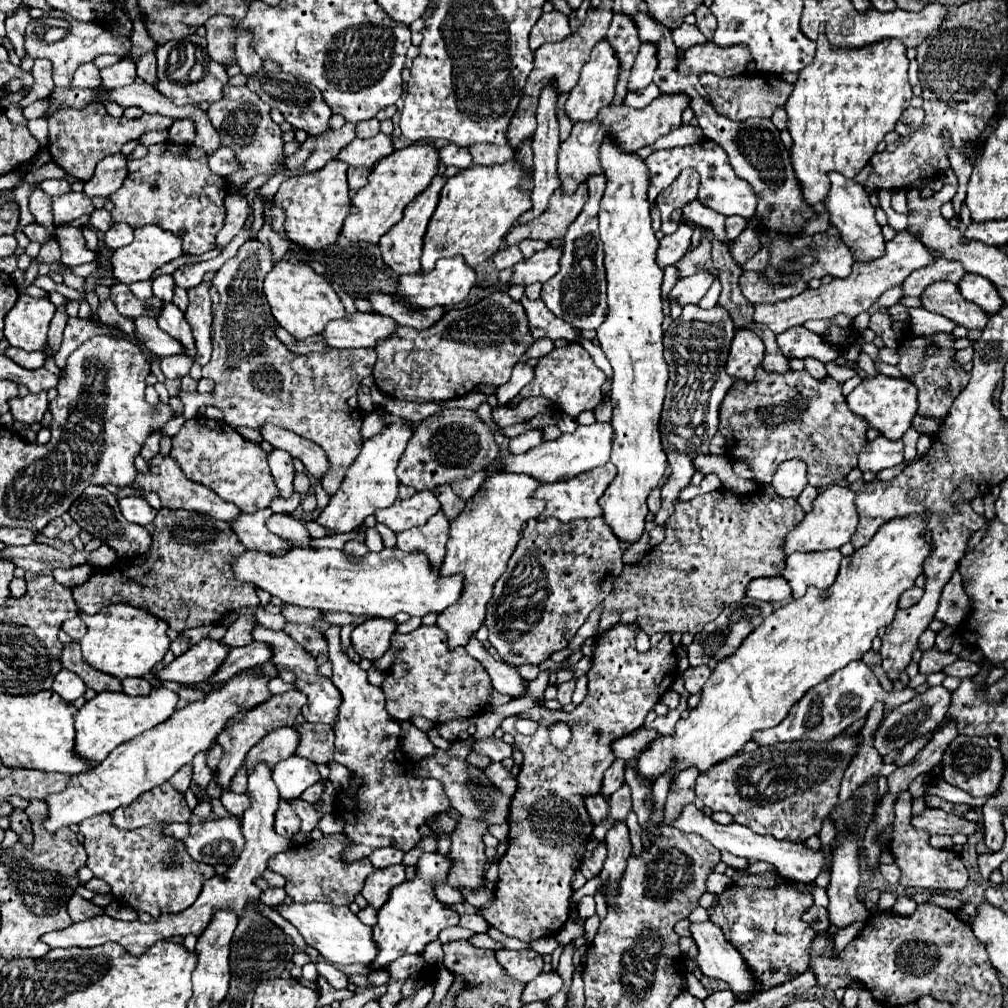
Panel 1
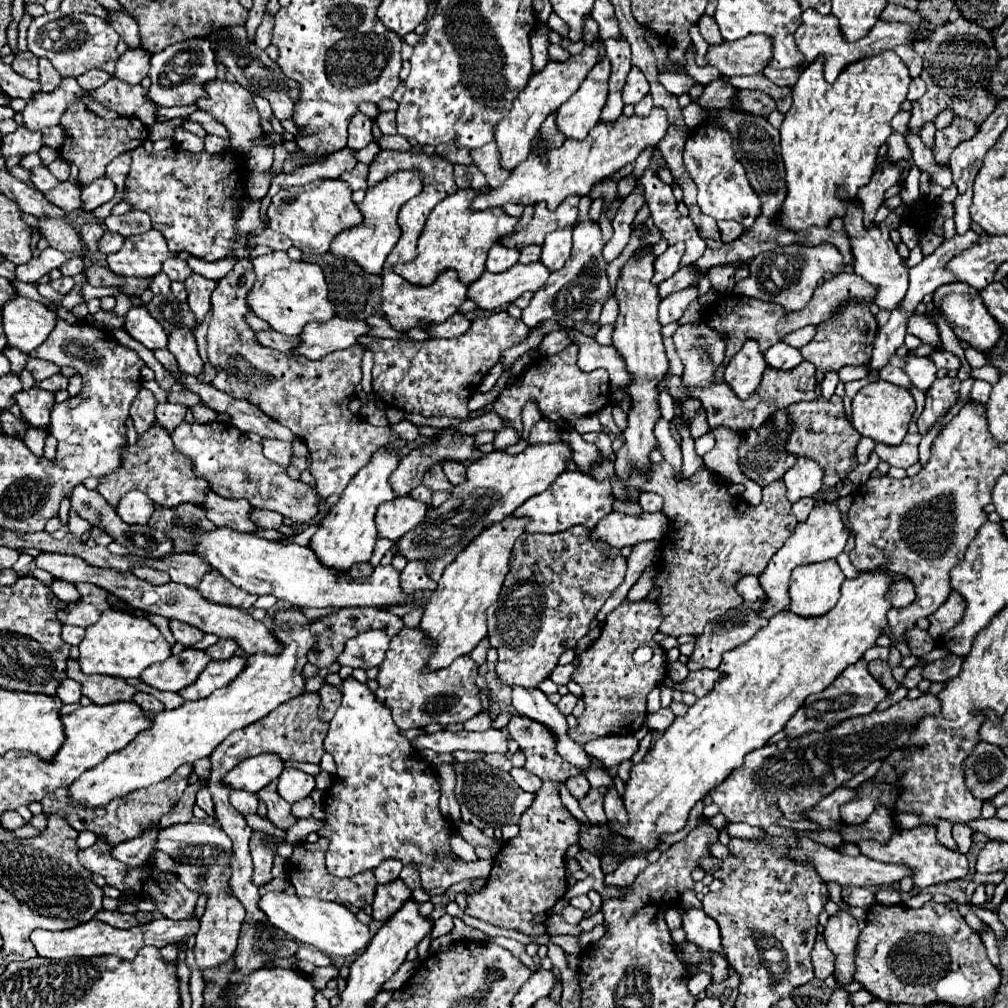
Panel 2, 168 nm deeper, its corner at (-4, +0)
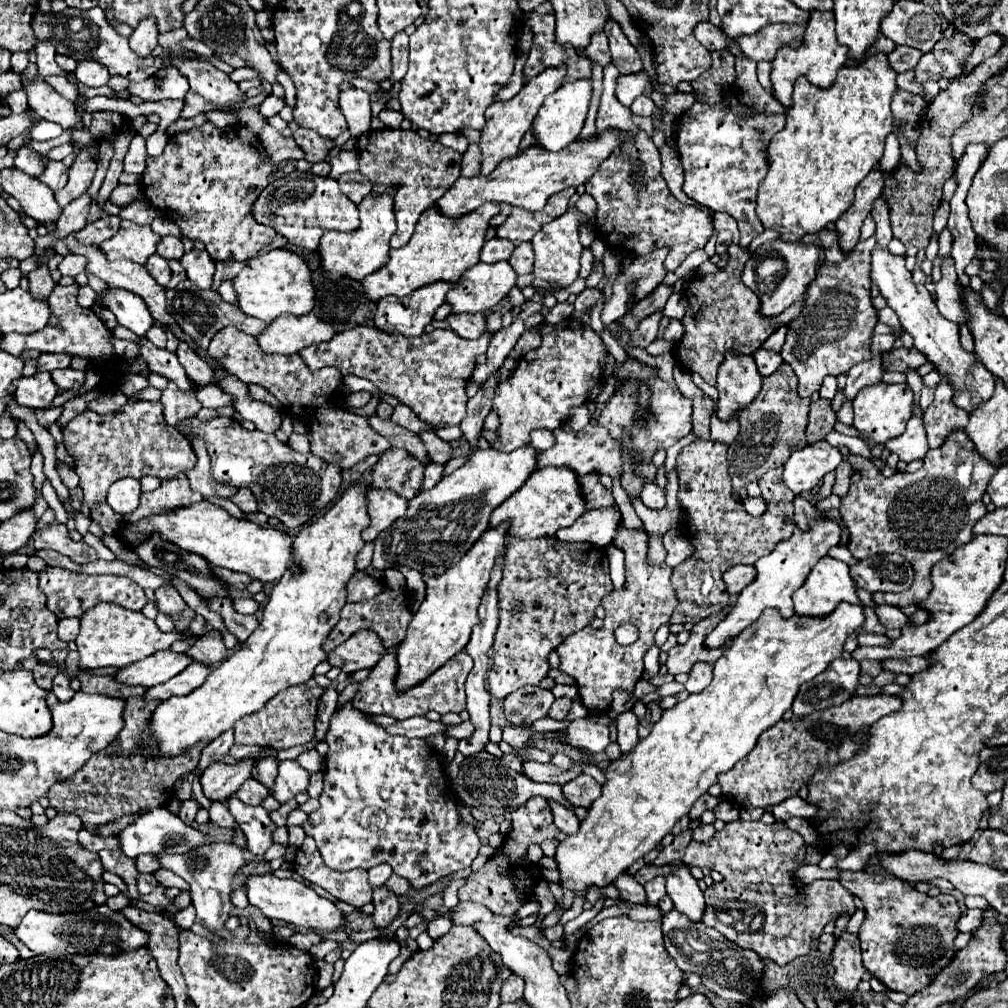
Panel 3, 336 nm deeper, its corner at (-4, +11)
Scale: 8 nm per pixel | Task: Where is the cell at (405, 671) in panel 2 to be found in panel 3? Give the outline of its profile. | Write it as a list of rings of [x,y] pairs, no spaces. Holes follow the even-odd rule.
[[[388,650],[386,658],[380,658],[380,662],[370,670],[368,678],[360,684],[352,706],[364,714],[386,714],[396,720],[406,720],[410,716],[426,714],[428,710],[436,710],[440,716],[448,712],[462,712],[466,708],[466,694],[464,694],[464,682],[466,676],[472,670],[472,658],[468,658],[466,652],[458,652],[448,664],[436,670],[430,678],[426,678],[422,684],[406,690],[406,692],[396,692],[394,688],[394,678],[396,678],[396,650]]]

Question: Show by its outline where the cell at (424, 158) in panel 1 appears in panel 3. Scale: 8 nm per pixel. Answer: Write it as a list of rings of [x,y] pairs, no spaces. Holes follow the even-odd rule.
[[[388,190],[380,196],[370,192],[360,204],[360,228],[354,232],[328,232],[324,238],[320,238],[318,254],[320,254],[320,266],[328,274],[328,280],[336,282],[342,276],[352,280],[364,280],[368,274],[380,270],[388,262],[390,252],[390,238],[396,232],[396,220],[392,214],[392,196],[394,190]]]

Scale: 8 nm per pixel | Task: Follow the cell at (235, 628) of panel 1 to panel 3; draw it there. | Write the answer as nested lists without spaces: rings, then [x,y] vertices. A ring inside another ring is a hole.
[[[218,630],[210,632],[210,634],[204,634],[200,636],[194,646],[190,646],[186,650],[186,654],[194,660],[194,662],[200,662],[200,664],[216,664],[216,662],[222,662],[226,658],[226,646],[224,646],[224,640],[222,640],[222,634]]]

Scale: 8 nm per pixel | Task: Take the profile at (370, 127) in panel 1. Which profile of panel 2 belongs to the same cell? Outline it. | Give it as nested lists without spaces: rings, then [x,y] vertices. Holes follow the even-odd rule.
[[[358,113],[356,117],[352,117],[352,121],[348,125],[348,147],[358,151],[358,149],[366,147],[370,141],[374,141],[372,125],[374,125],[374,121],[370,117],[366,117],[364,113]]]

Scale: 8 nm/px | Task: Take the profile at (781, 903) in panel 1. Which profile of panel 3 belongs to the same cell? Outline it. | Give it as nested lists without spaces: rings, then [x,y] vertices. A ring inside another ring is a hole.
[[[744,820],[728,822],[706,842],[692,840],[682,861],[689,867],[692,865],[718,870],[724,876],[722,884],[714,884],[704,892],[706,910],[702,922],[718,930],[722,936],[726,936],[740,948],[750,948],[762,958],[770,958],[780,966],[816,950],[824,926],[828,922],[834,922],[842,914],[852,916],[856,912],[856,906],[854,896],[848,890],[844,890],[844,886],[840,886],[838,880],[816,880],[812,884],[802,884],[796,878],[798,866],[794,860],[800,858],[800,854],[804,854],[804,850],[800,850],[800,842],[804,842],[804,838],[798,832],[786,828],[784,822],[774,822],[766,826],[762,822]]]

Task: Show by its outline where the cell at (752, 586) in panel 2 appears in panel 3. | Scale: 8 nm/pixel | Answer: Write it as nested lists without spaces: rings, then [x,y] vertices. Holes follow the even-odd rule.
[[[734,566],[728,572],[724,572],[724,582],[726,582],[726,590],[728,594],[738,594],[748,582],[752,582],[756,576],[754,566]]]

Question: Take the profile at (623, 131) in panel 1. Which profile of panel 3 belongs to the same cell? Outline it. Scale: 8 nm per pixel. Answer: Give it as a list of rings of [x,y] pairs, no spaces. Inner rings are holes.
[[[608,130],[598,138],[590,138],[586,142],[572,142],[568,148],[552,154],[542,154],[542,150],[536,152],[534,146],[530,146],[524,154],[500,162],[500,166],[496,166],[496,170],[488,176],[474,176],[474,178],[460,176],[448,188],[448,192],[436,202],[436,206],[440,214],[450,218],[460,218],[476,210],[484,202],[498,202],[498,204],[506,202],[510,206],[520,206],[530,212],[542,210],[552,194],[562,192],[568,186],[576,188],[584,184],[598,170],[598,166],[612,154],[612,150],[626,140],[630,140],[628,134]]]

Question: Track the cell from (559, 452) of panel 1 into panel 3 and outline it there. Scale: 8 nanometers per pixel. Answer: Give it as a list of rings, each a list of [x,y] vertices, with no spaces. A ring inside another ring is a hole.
[[[532,444],[520,446],[518,450],[504,454],[494,448],[488,450],[476,450],[472,458],[458,470],[454,470],[450,476],[444,476],[438,486],[430,490],[422,490],[416,498],[408,500],[406,518],[402,516],[396,520],[380,538],[374,540],[374,556],[372,566],[376,570],[388,570],[394,566],[410,566],[418,570],[424,576],[438,576],[444,574],[448,568],[452,568],[456,562],[462,560],[462,556],[474,546],[474,542],[482,536],[482,532],[488,528],[488,518],[496,506],[500,506],[510,494],[514,494],[526,480],[528,474],[536,470],[536,448]]]

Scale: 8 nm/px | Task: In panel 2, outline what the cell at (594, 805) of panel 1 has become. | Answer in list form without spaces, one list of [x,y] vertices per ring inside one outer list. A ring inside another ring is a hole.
[[[570,777],[570,779],[566,781],[566,787],[568,787],[568,791],[572,793],[572,797],[578,799],[578,801],[582,801],[582,799],[586,797],[588,789],[590,789],[588,779],[584,779],[584,777]]]

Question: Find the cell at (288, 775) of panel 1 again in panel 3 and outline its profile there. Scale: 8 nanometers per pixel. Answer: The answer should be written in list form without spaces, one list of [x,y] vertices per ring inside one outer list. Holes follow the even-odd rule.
[[[284,760],[280,762],[280,770],[276,776],[276,786],[272,790],[272,796],[284,804],[286,800],[294,798],[296,794],[304,792],[308,788],[310,772],[304,770],[296,760]]]

